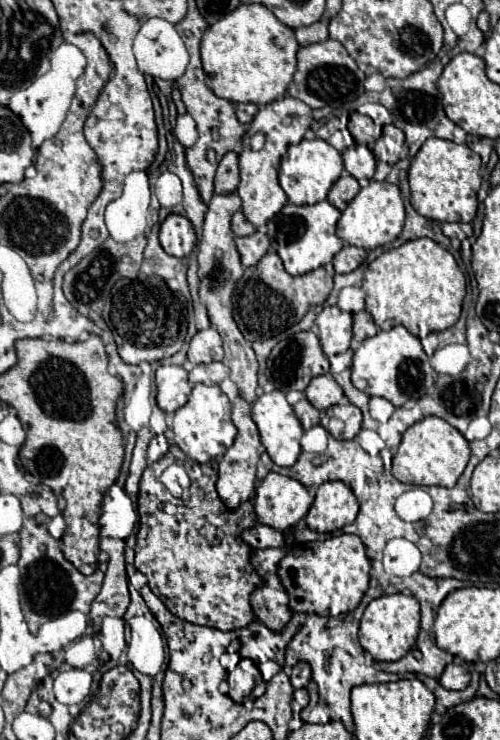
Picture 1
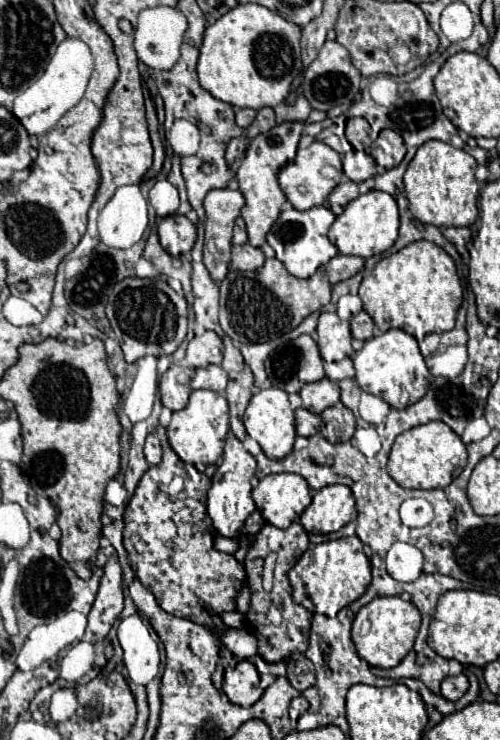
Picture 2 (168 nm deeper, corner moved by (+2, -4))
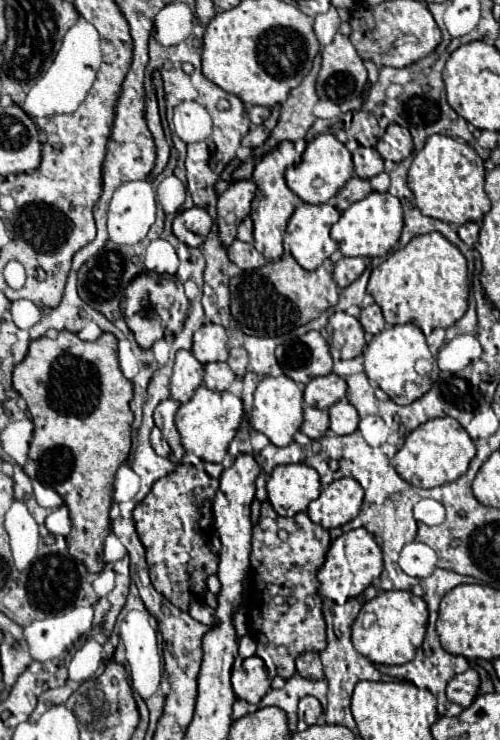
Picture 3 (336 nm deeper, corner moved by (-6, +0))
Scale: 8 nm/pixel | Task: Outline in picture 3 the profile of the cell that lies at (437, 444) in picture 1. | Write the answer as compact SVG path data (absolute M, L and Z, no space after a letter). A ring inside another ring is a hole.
M440 417L416 427L406 437L402 449L394 455L392 465L398 471L398 475L410 485L430 489L462 477L468 471L468 465L474 455L476 455L476 447L470 435L466 433L466 429L452 417Z

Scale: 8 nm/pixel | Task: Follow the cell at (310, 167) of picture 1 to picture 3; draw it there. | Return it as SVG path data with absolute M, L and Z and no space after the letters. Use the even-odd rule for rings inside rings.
M320 133L316 135L302 153L302 161L298 167L292 167L286 171L288 187L306 203L328 203L352 177L354 165L350 151L332 135L332 133Z

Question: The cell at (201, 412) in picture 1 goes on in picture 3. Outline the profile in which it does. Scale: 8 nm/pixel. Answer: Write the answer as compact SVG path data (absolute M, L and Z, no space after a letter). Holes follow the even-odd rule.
M200 385L194 393L194 397L188 403L182 403L176 413L175 424L178 433L182 437L182 445L186 451L194 453L202 461L210 463L222 463L230 441L234 439L240 419L242 419L242 399L232 395L230 391L212 391L204 385Z

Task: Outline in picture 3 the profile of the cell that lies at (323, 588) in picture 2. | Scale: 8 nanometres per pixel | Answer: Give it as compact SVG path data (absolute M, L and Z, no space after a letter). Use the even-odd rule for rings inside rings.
M352 529L348 533L342 533L338 539L332 541L326 559L322 567L318 569L318 581L320 581L320 597L338 605L344 605L348 599L358 597L380 573L382 573L382 551L374 537L364 529Z

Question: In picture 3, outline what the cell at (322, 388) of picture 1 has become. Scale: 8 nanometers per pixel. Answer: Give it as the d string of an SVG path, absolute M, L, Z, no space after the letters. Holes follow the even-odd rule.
M334 373L312 379L304 389L304 401L316 409L328 409L346 395L346 381Z

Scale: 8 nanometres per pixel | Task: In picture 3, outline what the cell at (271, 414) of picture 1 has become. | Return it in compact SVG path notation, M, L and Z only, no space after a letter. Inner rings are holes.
M264 377L254 391L254 405L250 423L256 431L264 433L276 447L288 447L294 439L294 433L302 425L302 391L290 377Z

